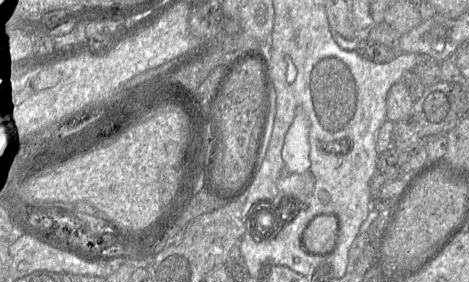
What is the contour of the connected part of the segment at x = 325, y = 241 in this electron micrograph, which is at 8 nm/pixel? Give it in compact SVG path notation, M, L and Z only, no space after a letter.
M334 214L317 215L302 236L304 248L313 254L330 253L339 236L339 220Z

